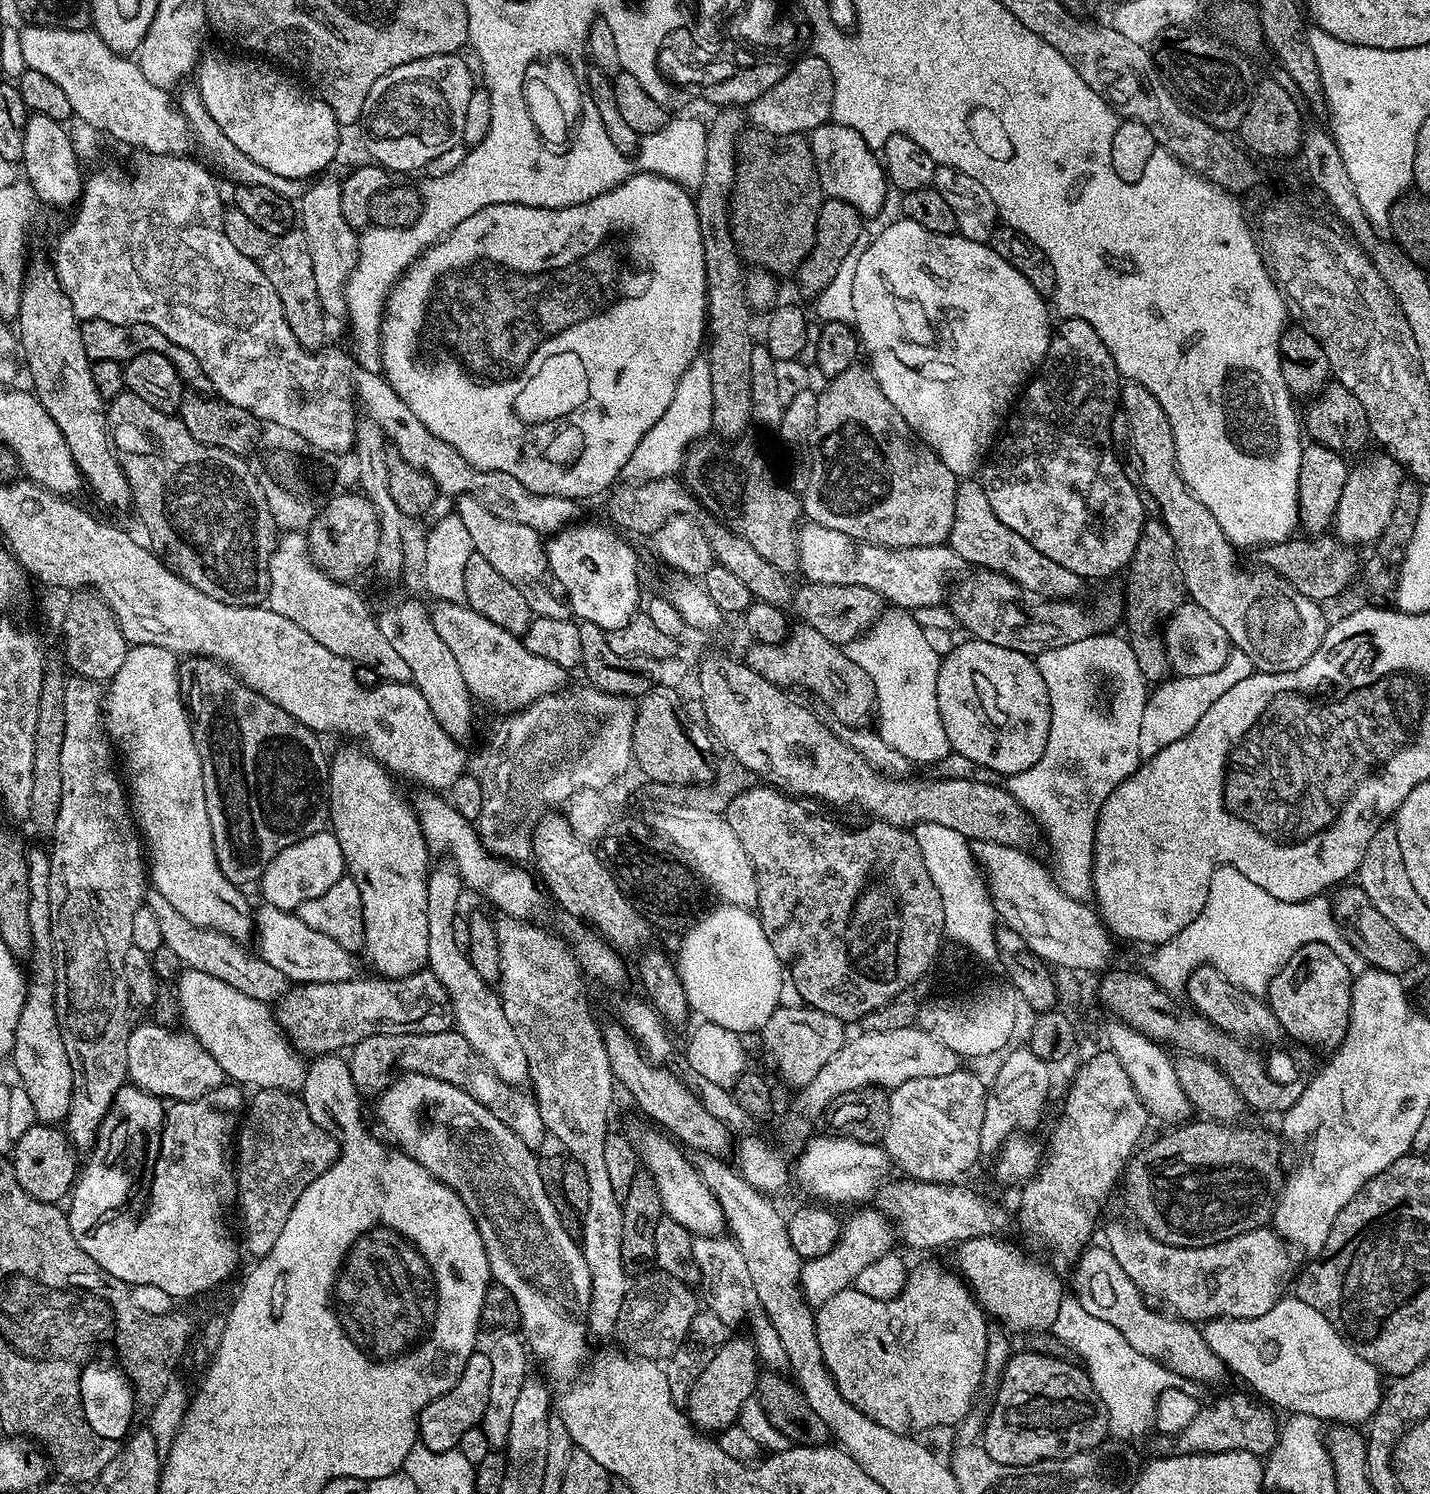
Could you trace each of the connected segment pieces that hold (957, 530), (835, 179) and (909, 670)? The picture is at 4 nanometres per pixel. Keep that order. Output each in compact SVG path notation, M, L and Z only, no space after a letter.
M964 478L957 483L954 526L946 543L964 560L965 565L976 564L972 566L989 572L1000 572L1012 579L1025 593L1036 598L1071 600L1079 597L1082 586L1085 587L1086 584L1084 577L1066 570L1066 566L1058 566L1058 562L1046 558L1046 554L1039 550L1034 550L1034 546L1030 546L1030 542L1022 538L1022 534L1014 534L1010 526L1002 523L990 507L986 490L976 478Z
M829 122L810 133L810 143L825 197L848 202L864 218L876 216L883 210L890 193L884 165L877 153L869 149L868 143L854 129Z
M895 606L885 607L867 631L846 645L846 651L850 662L858 662L858 666L862 666L862 670L866 670L866 674L874 686L878 720L880 716L878 733L882 740L916 766L918 764L932 766L937 760L946 758L952 751L952 747L946 738L946 730L942 726L942 714L938 714L938 698L936 697L938 670L942 656L937 646L930 646L926 643L924 629L915 622L911 611Z

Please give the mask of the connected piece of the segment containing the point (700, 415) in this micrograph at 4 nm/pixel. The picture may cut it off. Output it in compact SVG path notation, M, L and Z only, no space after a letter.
M697 358L685 370L682 378L678 378L678 386L674 390L674 398L670 398L670 406L666 406L666 414L662 414L662 418L658 418L658 422L646 430L642 442L638 442L634 454L630 454L630 462L626 462L622 473L623 479L635 486L679 473L684 467L684 454L689 446L705 439L711 432L710 366L707 359Z

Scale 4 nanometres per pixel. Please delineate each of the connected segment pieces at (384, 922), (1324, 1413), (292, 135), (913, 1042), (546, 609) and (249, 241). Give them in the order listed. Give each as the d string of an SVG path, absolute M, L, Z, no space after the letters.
M363 747L340 748L336 753L331 753L328 766L328 811L330 813L330 831L338 838L338 846L342 846L342 858L347 875L358 886L358 894L362 894L362 918L364 919L364 947L362 956L368 959L368 964L373 968L375 975L380 978L390 980L401 980L404 976L409 976L415 972L425 971L428 955L430 954L429 939L430 930L426 926L426 894L428 893L428 874L430 871L430 853L428 843L420 829L420 819L416 817L415 807L411 803L404 801L402 793L396 789L397 781L393 773L389 772L380 761L376 760L371 752Z
M1294 1294L1285 1295L1274 1306L1270 1306L1270 1310L1266 1310L1266 1314L1258 1314L1258 1318L1209 1320L1203 1325L1202 1331L1206 1338L1206 1346L1210 1346L1210 1350L1214 1350L1214 1354L1218 1354L1218 1358L1223 1362L1225 1369L1227 1369L1229 1373L1233 1372L1234 1375L1241 1376L1241 1378L1249 1384L1247 1387L1251 1389L1261 1401L1271 1405L1273 1409L1281 1410L1280 1408L1285 1408L1285 1413L1288 1414L1293 1412L1297 1412L1298 1414L1310 1414L1315 1420L1321 1422L1332 1420L1328 1422L1339 1422L1344 1426L1360 1426L1371 1420L1374 1413L1378 1410L1380 1399L1382 1399L1385 1394L1385 1385L1383 1383L1380 1385L1380 1379L1382 1379L1380 1369L1374 1367L1365 1356L1361 1356L1359 1351L1345 1339L1340 1329L1335 1328L1318 1310L1314 1310L1314 1306L1309 1306L1308 1303L1302 1302Z
M205 51L200 57L200 63L196 65L195 91L200 93L200 101L206 106L210 118L214 118L214 122L218 124L218 130L222 130L222 134L226 134L226 138L230 138L230 142L234 142L234 146L238 146L238 150L246 154L246 158L254 158L258 166L266 166L270 174L302 181L320 174L315 172L322 171L335 158L336 151L340 148L342 126L334 118L334 110L330 110L326 102L305 91L295 79L289 78L279 67L260 58L240 56Z
M918 1026L858 1034L856 1038L845 1041L830 1061L818 1070L813 1081L797 1089L792 1102L792 1131L808 1129L810 1121L821 1119L837 1096L850 1090L869 1086L891 1090L914 1078L938 1078L941 1074L961 1071L962 1057L950 1050L950 1046L938 1042L938 1038L930 1038L930 1034Z
M476 496L459 497L454 504L454 514L462 518L466 525L473 553L486 558L486 562L490 562L490 566L494 566L494 570L506 578L506 582L511 582L518 586L518 590L522 590L522 598L526 598L533 617L569 619L568 601L550 579L548 554L541 533L530 530L530 526L506 522L504 518L498 518L498 514L490 514L490 510L486 510L486 506L482 506Z
M232 206L224 213L224 233L238 254L246 254L246 258L257 264L266 278L270 278L270 286L278 290L286 320L290 322L290 328L294 330L294 336L301 346L309 350L323 349L326 344L326 317L318 298L318 282L314 282L314 261L310 259L310 246L303 231L293 230L281 236L266 234L266 230L254 226L254 222L250 222L242 210Z

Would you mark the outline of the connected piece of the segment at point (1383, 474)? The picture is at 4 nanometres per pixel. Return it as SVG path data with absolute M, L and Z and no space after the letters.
M1379 454L1372 456L1365 464L1351 469L1346 478L1346 486L1342 486L1342 498L1338 498L1334 535L1337 540L1349 546L1356 544L1375 545L1380 535L1389 525L1394 511L1395 496L1401 484L1405 483L1405 469L1393 456Z

